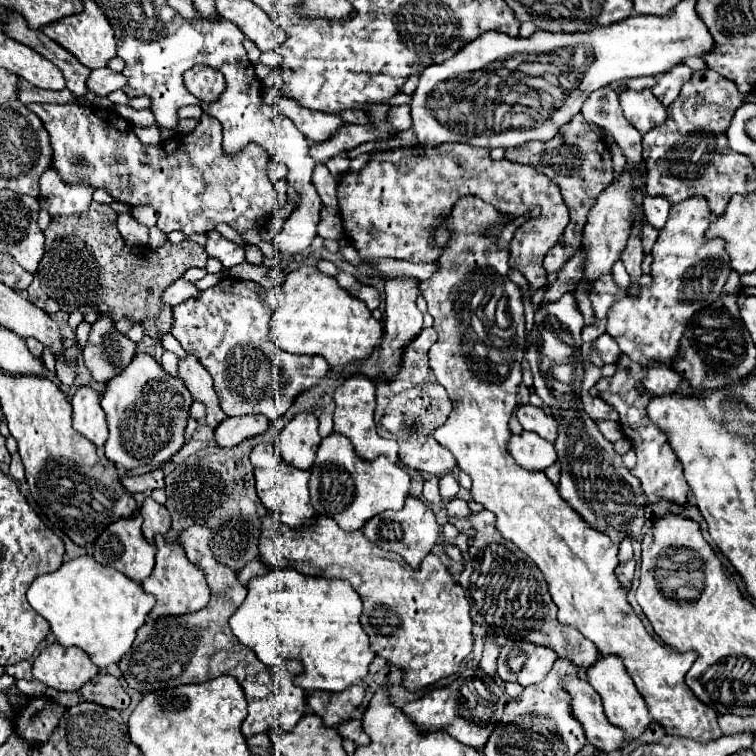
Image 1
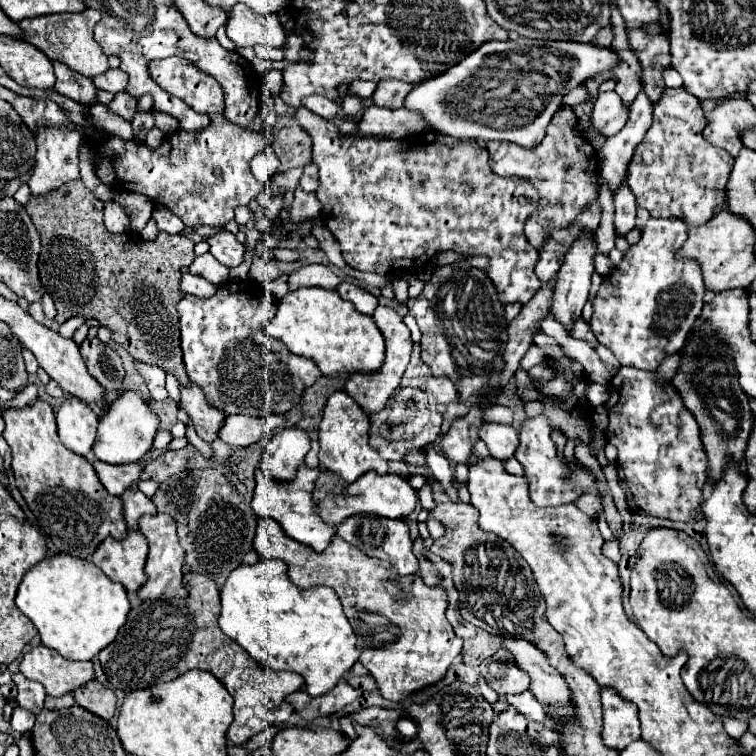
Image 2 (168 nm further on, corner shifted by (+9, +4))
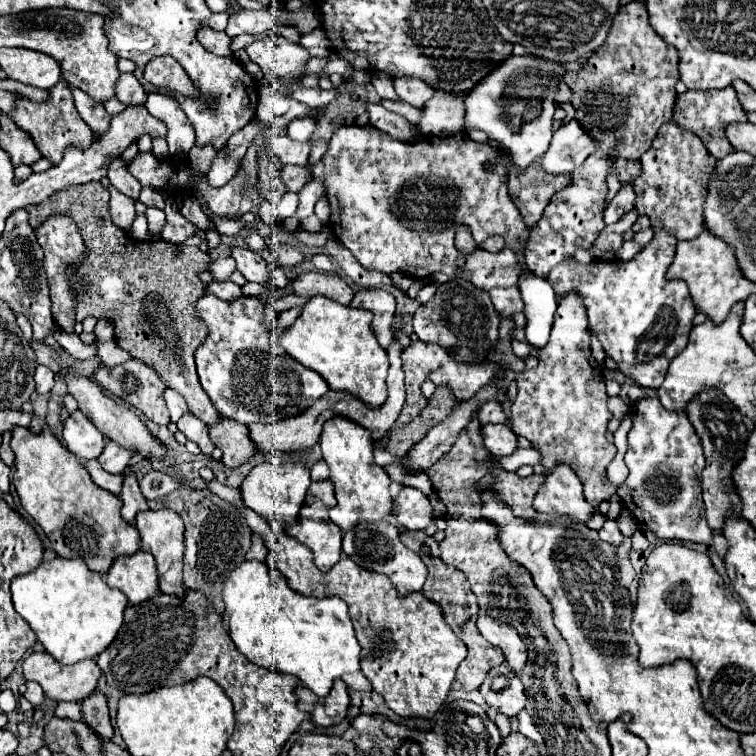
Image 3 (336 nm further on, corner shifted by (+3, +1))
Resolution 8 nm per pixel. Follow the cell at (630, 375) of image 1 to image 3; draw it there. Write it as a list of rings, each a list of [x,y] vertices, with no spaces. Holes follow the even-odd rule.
[[[646,390],[650,398],[640,400],[634,412],[634,426],[628,432],[628,450],[624,462],[630,470],[626,482],[618,488],[618,496],[624,502],[624,508],[634,516],[638,530],[644,532],[648,538],[662,538],[662,540],[688,540],[688,542],[712,542],[712,530],[706,524],[704,516],[704,502],[700,492],[700,474],[706,466],[702,444],[698,434],[694,432],[692,424],[688,422],[684,412],[668,412],[662,408],[654,390]]]

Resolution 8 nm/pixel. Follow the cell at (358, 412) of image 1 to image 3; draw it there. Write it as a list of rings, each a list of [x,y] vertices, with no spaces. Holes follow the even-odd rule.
[[[330,418],[320,434],[320,448],[322,458],[330,468],[330,480],[334,480],[334,492],[338,500],[328,514],[342,532],[348,532],[362,522],[380,522],[392,514],[392,498],[388,492],[390,478],[384,468],[374,464],[372,438],[366,428],[344,418]]]

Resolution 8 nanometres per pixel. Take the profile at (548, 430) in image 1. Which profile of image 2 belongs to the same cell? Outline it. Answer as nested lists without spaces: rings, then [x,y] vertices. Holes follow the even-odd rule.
[[[538,415],[538,417],[526,417],[520,425],[520,447],[516,451],[516,459],[524,465],[524,475],[530,481],[530,497],[534,505],[538,507],[554,507],[554,505],[564,505],[572,503],[580,497],[582,489],[570,485],[564,481],[566,477],[566,463],[556,461],[556,443],[552,441],[552,427],[548,425],[548,419]]]

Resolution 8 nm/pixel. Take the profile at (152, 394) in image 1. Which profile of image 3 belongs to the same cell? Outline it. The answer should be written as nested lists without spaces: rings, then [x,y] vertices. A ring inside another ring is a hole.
[[[108,440],[104,452],[98,458],[98,462],[110,474],[124,474],[126,466],[128,466],[128,460],[132,458],[132,454],[134,454],[132,450],[126,450],[126,448],[114,444],[112,440]]]

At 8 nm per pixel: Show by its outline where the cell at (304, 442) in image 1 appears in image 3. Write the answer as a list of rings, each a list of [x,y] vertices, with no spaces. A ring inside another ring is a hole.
[[[266,460],[264,464],[250,470],[240,486],[240,494],[248,508],[264,516],[274,528],[280,528],[284,532],[290,524],[298,522],[310,482],[310,472],[302,464],[292,464],[288,460]]]

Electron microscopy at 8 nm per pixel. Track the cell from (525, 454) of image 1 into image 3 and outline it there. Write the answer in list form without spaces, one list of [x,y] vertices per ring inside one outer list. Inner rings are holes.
[[[486,424],[482,426],[480,434],[484,438],[484,446],[496,458],[510,456],[518,446],[518,438],[508,424]]]

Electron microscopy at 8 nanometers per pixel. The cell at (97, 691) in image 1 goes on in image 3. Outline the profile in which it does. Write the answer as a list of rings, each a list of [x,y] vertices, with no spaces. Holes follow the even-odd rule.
[[[94,692],[92,696],[88,696],[82,702],[82,720],[100,736],[104,738],[112,738],[112,724],[110,724],[110,716],[108,716],[108,704],[106,704],[106,696],[100,692]]]

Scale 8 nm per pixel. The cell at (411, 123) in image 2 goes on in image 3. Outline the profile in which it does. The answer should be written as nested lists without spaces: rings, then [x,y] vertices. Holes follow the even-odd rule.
[[[436,94],[422,110],[420,132],[426,136],[452,136],[464,132],[464,114],[466,108],[462,104],[462,96]]]

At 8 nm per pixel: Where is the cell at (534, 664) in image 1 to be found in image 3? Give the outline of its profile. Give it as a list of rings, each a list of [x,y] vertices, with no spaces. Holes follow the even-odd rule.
[[[506,662],[488,672],[486,680],[480,686],[480,694],[492,710],[504,714],[508,720],[514,720],[526,704],[524,686]]]

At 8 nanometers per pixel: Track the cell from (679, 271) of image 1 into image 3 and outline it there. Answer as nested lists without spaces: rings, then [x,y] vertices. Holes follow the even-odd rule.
[[[658,230],[648,246],[630,260],[558,264],[546,280],[552,284],[558,300],[572,290],[582,298],[588,314],[588,330],[598,336],[606,356],[610,356],[620,372],[644,388],[660,388],[668,364],[688,344],[690,324],[696,314],[688,286],[682,280],[666,280],[666,270],[672,264],[676,238]]]

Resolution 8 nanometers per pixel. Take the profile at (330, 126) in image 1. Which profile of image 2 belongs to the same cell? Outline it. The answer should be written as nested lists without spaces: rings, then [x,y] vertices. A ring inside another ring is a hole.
[[[300,107],[294,111],[294,121],[308,131],[310,139],[312,139],[312,163],[318,165],[320,171],[320,185],[316,189],[316,197],[322,203],[322,221],[324,225],[330,229],[330,233],[336,237],[336,241],[340,243],[342,249],[342,257],[344,261],[358,269],[358,271],[374,271],[378,275],[386,275],[392,269],[400,269],[400,271],[416,271],[426,259],[430,259],[434,253],[438,251],[458,251],[458,253],[468,253],[468,255],[488,255],[490,257],[490,267],[486,269],[488,277],[494,281],[496,291],[500,295],[500,301],[504,305],[508,303],[526,303],[532,299],[532,295],[540,289],[540,279],[536,277],[536,261],[540,261],[540,253],[528,243],[528,239],[524,237],[524,223],[526,219],[538,209],[538,193],[536,187],[532,185],[532,181],[524,181],[524,177],[496,177],[488,165],[488,151],[484,147],[480,147],[476,141],[458,141],[452,139],[448,135],[440,135],[440,133],[420,133],[420,135],[412,135],[412,137],[404,137],[404,139],[386,139],[386,137],[360,137],[360,135],[348,135],[342,137],[338,131],[338,125],[334,121],[328,121],[320,115],[316,115],[314,111]]]

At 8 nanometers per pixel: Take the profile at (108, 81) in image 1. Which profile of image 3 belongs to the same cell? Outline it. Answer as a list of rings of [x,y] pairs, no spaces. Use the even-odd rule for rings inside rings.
[[[122,74],[120,80],[118,80],[116,98],[126,106],[144,104],[146,102],[146,92],[144,92],[142,84],[136,80],[134,74]]]

